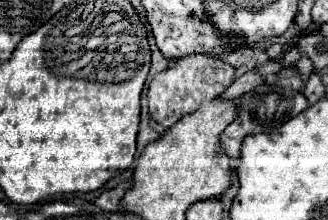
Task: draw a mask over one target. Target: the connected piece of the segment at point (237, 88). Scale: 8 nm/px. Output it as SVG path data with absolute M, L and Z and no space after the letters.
M253 70L251 72L245 72L241 78L233 80L233 84L219 98L221 100L233 100L233 98L237 98L237 96L241 96L245 92L251 92L259 84L263 84L263 78L261 76L257 76Z

